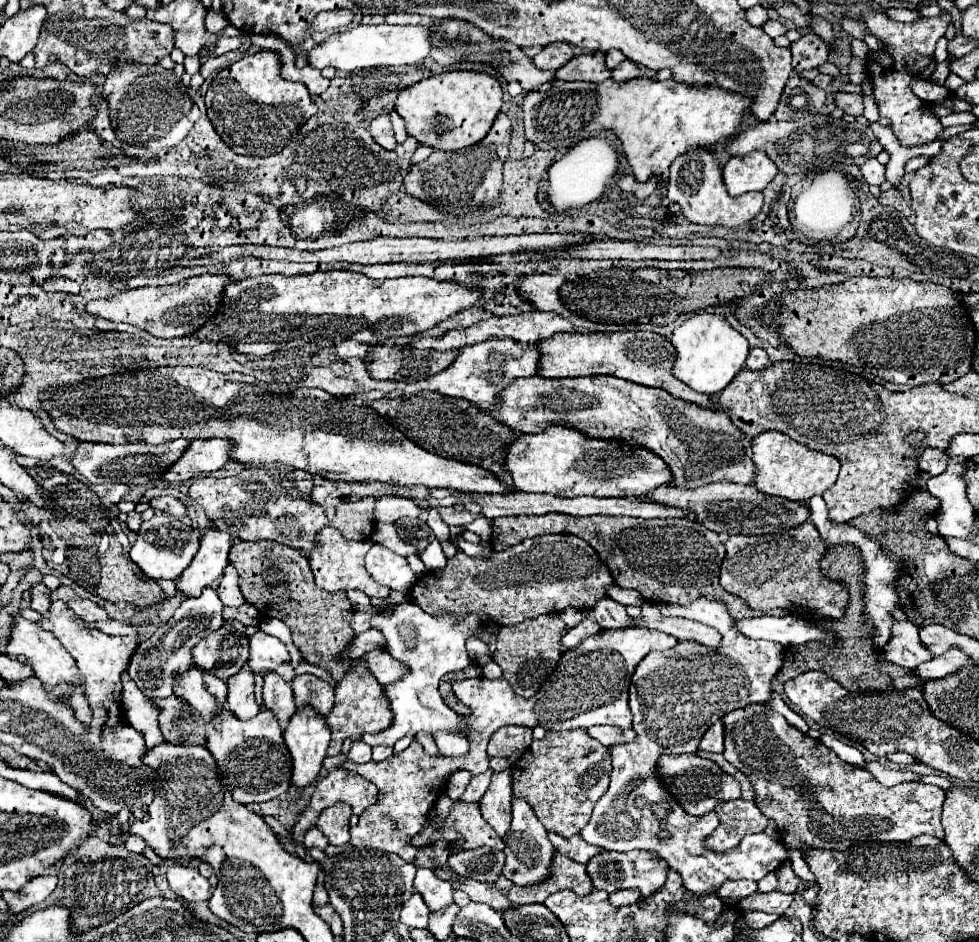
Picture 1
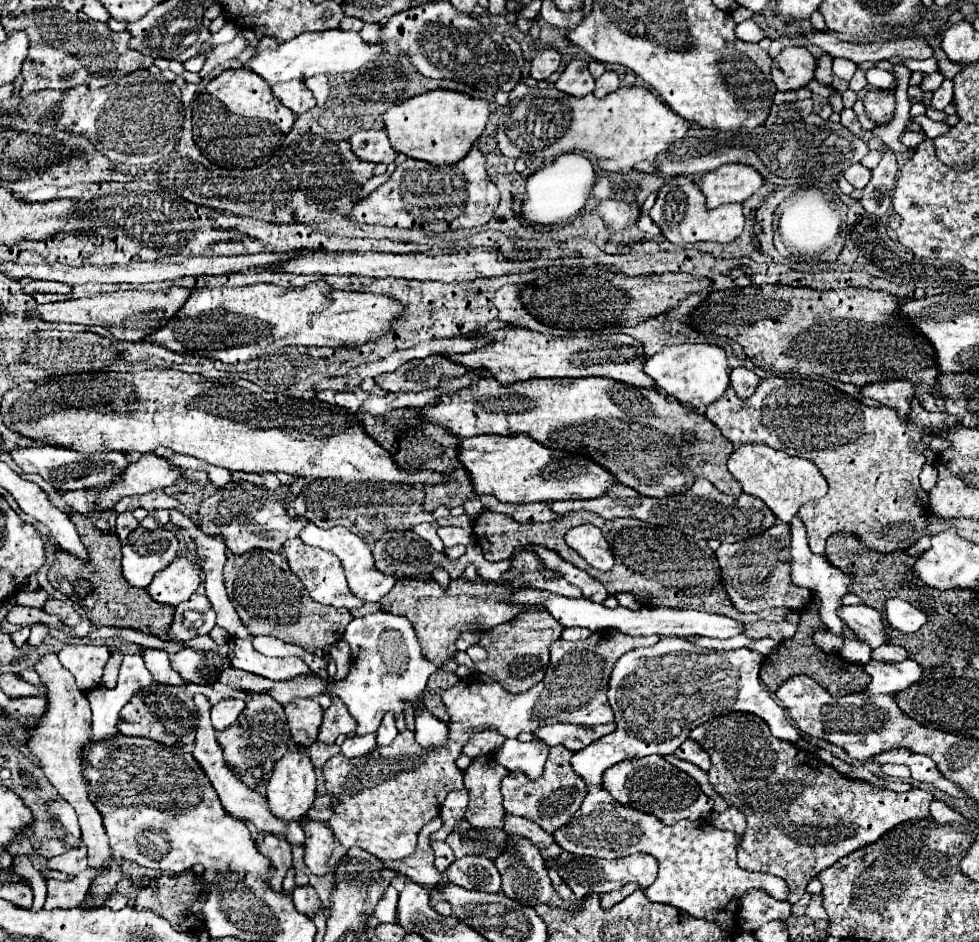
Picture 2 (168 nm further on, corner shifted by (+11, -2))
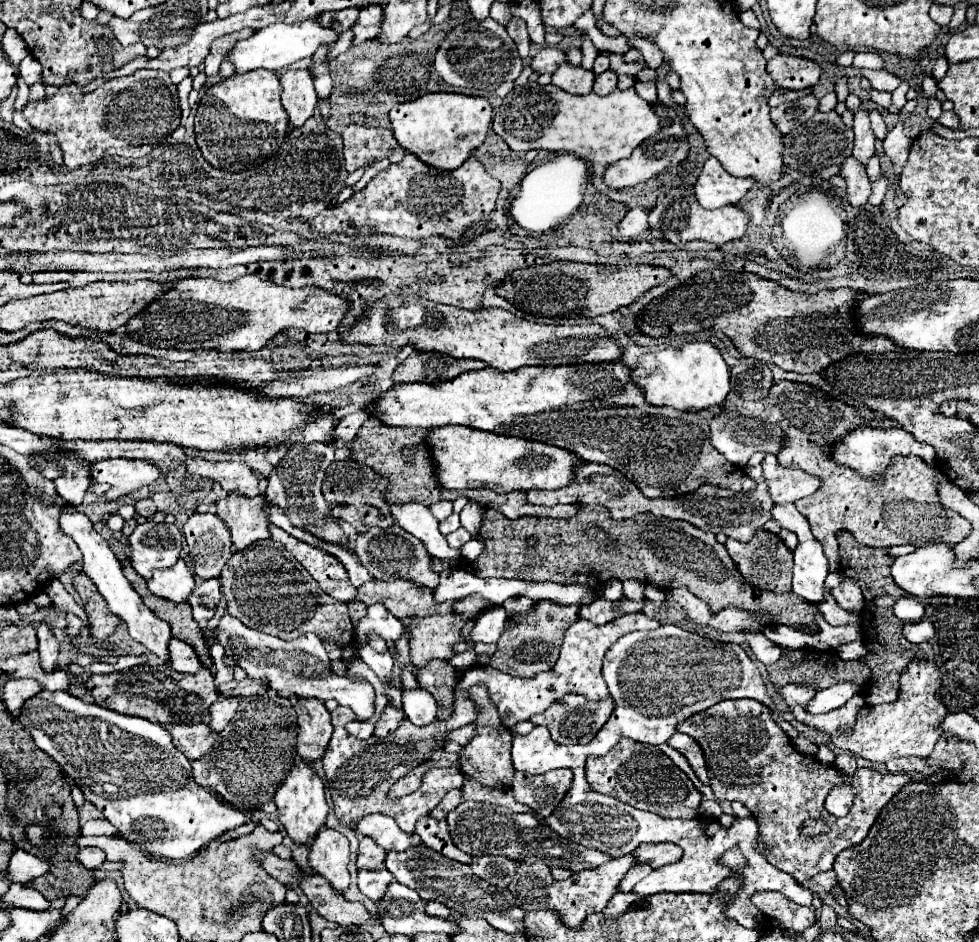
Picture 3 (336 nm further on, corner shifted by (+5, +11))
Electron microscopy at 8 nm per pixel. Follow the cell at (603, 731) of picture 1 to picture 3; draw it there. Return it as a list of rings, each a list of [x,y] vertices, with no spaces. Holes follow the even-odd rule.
[[[570,694],[570,696],[564,696],[560,702],[554,702],[546,712],[532,716],[530,722],[536,726],[550,728],[552,740],[558,744],[588,744],[596,736],[596,732],[608,722],[608,718],[612,716],[612,710],[614,710],[612,698],[592,702],[584,696]]]

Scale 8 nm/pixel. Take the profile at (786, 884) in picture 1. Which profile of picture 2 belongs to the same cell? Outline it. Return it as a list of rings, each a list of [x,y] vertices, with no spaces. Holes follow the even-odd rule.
[[[728,713],[728,715],[722,715],[722,717],[714,717],[714,719],[706,721],[704,725],[698,725],[696,729],[692,729],[688,739],[694,739],[694,741],[710,755],[712,767],[710,767],[710,771],[708,771],[708,779],[710,779],[712,789],[714,789],[728,805],[740,809],[740,811],[746,815],[748,827],[746,827],[746,831],[744,831],[744,835],[742,835],[742,843],[738,845],[738,865],[740,865],[742,869],[746,869],[746,871],[770,873],[770,875],[778,875],[780,879],[784,879],[784,881],[788,883],[788,887],[790,887],[790,897],[788,897],[788,901],[790,901],[792,905],[806,893],[806,885],[808,885],[822,869],[828,869],[830,865],[834,865],[838,859],[850,855],[852,851],[856,851],[856,849],[860,849],[860,847],[864,847],[864,845],[874,843],[876,839],[880,839],[886,831],[890,831],[890,829],[896,827],[898,823],[910,821],[910,819],[924,819],[924,817],[930,815],[930,813],[928,813],[928,805],[930,805],[930,801],[932,801],[932,795],[930,795],[928,791],[910,789],[910,791],[906,791],[906,793],[896,793],[896,791],[890,791],[890,789],[872,787],[872,785],[868,785],[866,781],[848,779],[848,777],[840,775],[834,767],[822,763],[822,761],[820,761],[818,757],[814,757],[810,751],[802,751],[802,749],[798,749],[794,743],[776,739],[776,737],[770,733],[768,725],[766,725],[760,717],[756,717],[756,715],[752,715],[752,713]]]

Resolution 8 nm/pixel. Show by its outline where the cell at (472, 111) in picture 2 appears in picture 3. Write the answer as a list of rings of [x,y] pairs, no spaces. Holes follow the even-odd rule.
[[[430,92],[416,100],[394,106],[394,132],[406,132],[406,150],[440,170],[458,168],[472,154],[472,150],[484,142],[490,122],[492,106],[482,96]],[[436,120],[444,120],[444,126],[440,126]]]

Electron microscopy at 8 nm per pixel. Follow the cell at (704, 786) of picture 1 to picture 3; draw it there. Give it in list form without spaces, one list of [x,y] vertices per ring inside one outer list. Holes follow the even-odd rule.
[[[620,740],[620,744],[616,744],[616,748],[612,748],[612,752],[608,752],[606,756],[588,758],[586,778],[592,786],[592,790],[616,796],[616,798],[624,800],[626,804],[636,806],[638,810],[648,810],[648,812],[654,812],[664,818],[696,818],[698,806],[704,800],[702,794],[698,792],[698,788],[692,784],[692,780],[666,754],[662,754],[658,750],[658,746],[640,744],[640,742],[632,742],[632,740]]]

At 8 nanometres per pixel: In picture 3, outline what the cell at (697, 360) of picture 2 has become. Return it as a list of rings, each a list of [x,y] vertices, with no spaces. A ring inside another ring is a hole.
[[[690,342],[680,348],[668,346],[662,352],[642,354],[632,370],[636,384],[644,388],[646,400],[656,406],[672,406],[676,410],[702,410],[724,402],[730,392],[730,368],[722,352],[712,342]]]

